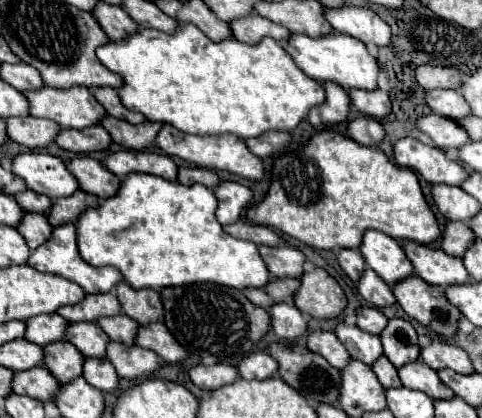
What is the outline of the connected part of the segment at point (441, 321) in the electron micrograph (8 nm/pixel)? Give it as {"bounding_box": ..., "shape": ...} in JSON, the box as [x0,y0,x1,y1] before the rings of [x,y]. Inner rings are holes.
{"bounding_box":[392,273,460,339],"shape":[[[412,273],[398,281],[398,285],[392,287],[392,293],[402,309],[432,333],[444,339],[452,339],[456,335],[460,311],[448,303],[442,287],[426,285],[426,281]]]}

